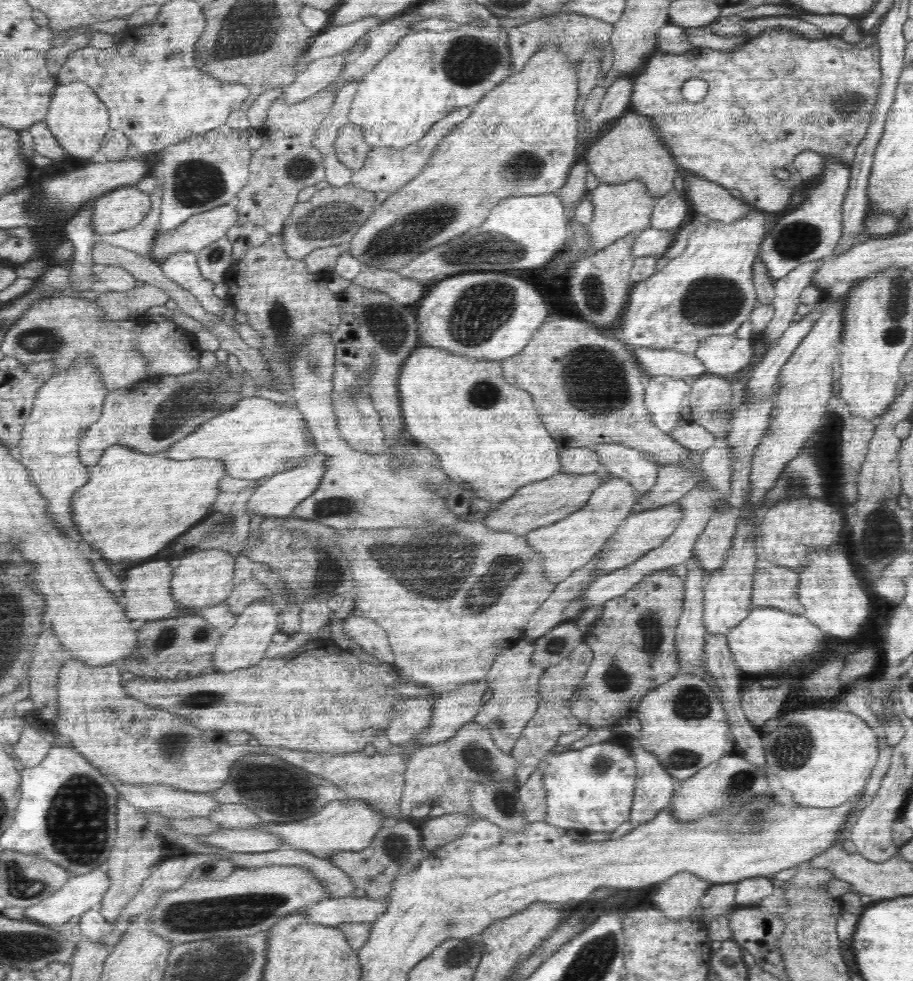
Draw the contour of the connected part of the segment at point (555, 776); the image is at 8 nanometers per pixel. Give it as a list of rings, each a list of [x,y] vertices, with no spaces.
[[[602,742],[581,750],[566,750],[562,754],[548,754],[540,764],[544,772],[544,788],[548,792],[548,812],[545,823],[565,831],[582,833],[612,833],[620,824],[628,822],[633,804],[637,768],[631,752],[622,746]]]

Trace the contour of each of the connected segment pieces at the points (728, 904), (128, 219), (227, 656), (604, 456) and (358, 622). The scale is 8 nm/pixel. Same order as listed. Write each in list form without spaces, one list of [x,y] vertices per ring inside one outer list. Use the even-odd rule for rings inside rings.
[[[728,882],[728,884],[716,884],[706,891],[706,894],[700,898],[699,906],[703,908],[703,917],[699,920],[704,925],[711,924],[716,916],[725,916],[733,908],[735,904],[736,882]]]
[[[135,185],[100,194],[94,202],[92,227],[96,236],[138,226],[152,210],[150,195],[140,192]]]
[[[256,600],[256,602],[248,604],[242,614],[237,615],[235,625],[221,636],[220,642],[213,652],[215,672],[232,673],[236,670],[248,669],[259,660],[266,658],[266,648],[272,642],[272,635],[280,632],[282,626],[278,616],[280,612],[281,609],[275,608],[271,604],[271,600]]]
[[[619,443],[590,447],[597,454],[601,469],[610,476],[628,481],[636,492],[636,498],[652,490],[662,466],[652,462],[645,453]]]
[[[356,612],[349,616],[350,618],[343,620],[346,634],[350,635],[366,654],[378,658],[383,663],[394,665],[394,653],[391,644],[388,644],[389,638],[386,636],[386,631],[382,630],[374,620],[360,618]]]

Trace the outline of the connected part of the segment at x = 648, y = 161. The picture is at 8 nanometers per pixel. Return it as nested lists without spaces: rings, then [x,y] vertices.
[[[636,112],[618,117],[612,128],[588,144],[583,155],[589,171],[598,178],[600,183],[620,184],[640,180],[654,199],[662,198],[662,195],[674,190],[674,178],[679,174],[677,162],[661,142],[653,122],[649,117]]]

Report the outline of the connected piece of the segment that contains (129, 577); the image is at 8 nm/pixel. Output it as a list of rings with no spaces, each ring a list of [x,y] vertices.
[[[152,560],[122,573],[124,588],[121,603],[130,620],[162,620],[162,618],[176,618],[186,614],[186,610],[178,610],[180,604],[176,604],[170,596],[173,566],[174,564],[168,566],[166,560]]]

